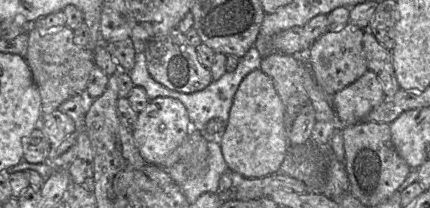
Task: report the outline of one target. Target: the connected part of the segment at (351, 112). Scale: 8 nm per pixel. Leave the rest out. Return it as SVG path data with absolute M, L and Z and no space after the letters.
M367 70L359 79L331 96L334 111L342 125L362 122L385 97L378 76Z

